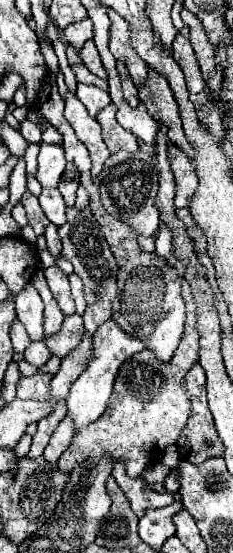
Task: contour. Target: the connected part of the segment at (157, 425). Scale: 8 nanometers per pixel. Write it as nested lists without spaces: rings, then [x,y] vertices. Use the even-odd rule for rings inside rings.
[[[186,279],[182,281],[182,297],[188,309],[188,317],[186,317],[186,329],[182,341],[174,351],[172,359],[160,361],[152,351],[142,351],[130,357],[128,361],[124,361],[116,377],[116,385],[108,409],[100,419],[76,431],[68,449],[60,457],[62,471],[70,473],[74,463],[84,461],[88,457],[98,461],[104,453],[108,453],[114,461],[118,459],[126,461],[126,471],[130,477],[140,477],[140,473],[150,463],[154,463],[152,459],[158,459],[168,445],[176,443],[186,421],[192,415],[190,397],[184,387],[184,377],[192,369],[192,365],[198,363],[198,351],[200,351],[200,343],[198,343],[200,333],[196,329],[196,301],[192,297],[192,289]],[[142,365],[144,365],[144,375],[142,375]]]

